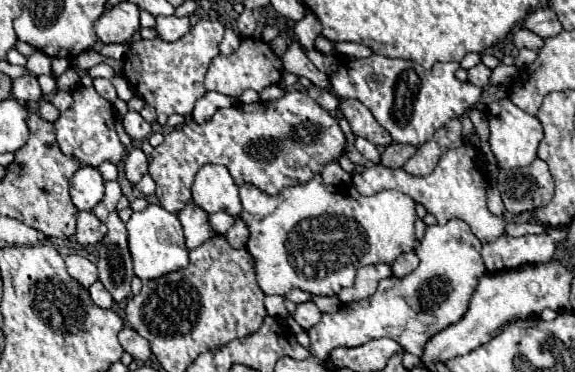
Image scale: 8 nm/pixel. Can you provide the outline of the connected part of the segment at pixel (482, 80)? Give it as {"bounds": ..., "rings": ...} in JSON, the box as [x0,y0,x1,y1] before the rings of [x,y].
{"bounds":[467,63,491,89],"rings":[[[479,63],[479,65],[475,65],[473,69],[469,69],[467,71],[469,73],[469,83],[473,83],[473,85],[477,85],[477,87],[481,87],[481,89],[485,89],[487,85],[489,85],[489,75],[491,75],[491,69],[489,67],[485,67],[483,63]]]}

